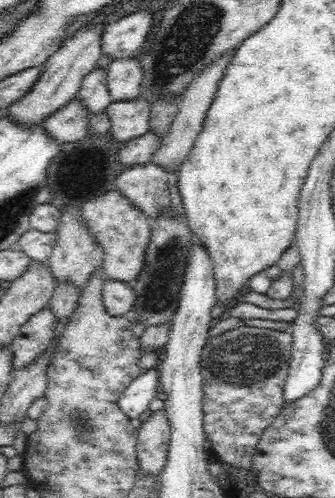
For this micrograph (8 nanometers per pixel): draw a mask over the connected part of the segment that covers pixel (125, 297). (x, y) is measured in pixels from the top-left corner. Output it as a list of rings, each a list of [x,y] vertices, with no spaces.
[[[111,279],[102,286],[102,302],[106,313],[126,317],[133,309],[135,292],[132,283]]]

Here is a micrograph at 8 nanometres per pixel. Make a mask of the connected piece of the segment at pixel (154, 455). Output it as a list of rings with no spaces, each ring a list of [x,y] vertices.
[[[164,409],[153,412],[138,430],[136,457],[139,471],[160,479],[165,467],[171,430]]]

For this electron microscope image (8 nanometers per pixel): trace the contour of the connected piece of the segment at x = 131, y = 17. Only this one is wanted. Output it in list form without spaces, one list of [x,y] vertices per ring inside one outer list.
[[[141,10],[120,16],[118,20],[106,23],[102,30],[102,55],[107,54],[112,59],[135,58],[144,46],[146,35],[152,26],[152,11]]]

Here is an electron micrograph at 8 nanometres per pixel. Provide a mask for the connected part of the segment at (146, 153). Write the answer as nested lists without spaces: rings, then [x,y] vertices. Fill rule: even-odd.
[[[149,131],[143,136],[126,141],[117,153],[118,160],[125,166],[144,166],[152,161],[155,151],[160,147],[160,140],[161,136]]]

